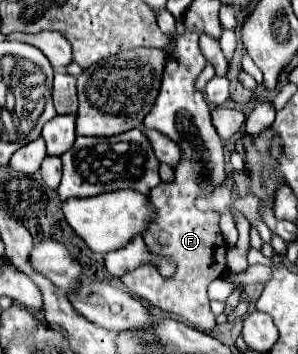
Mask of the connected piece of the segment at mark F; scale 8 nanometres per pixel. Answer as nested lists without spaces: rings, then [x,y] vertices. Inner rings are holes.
[[[195,30],[175,34],[175,44],[171,46],[171,54],[165,62],[163,82],[155,106],[143,120],[147,128],[163,132],[183,148],[183,162],[175,166],[175,182],[159,184],[149,192],[149,202],[155,208],[155,218],[143,232],[145,246],[151,250],[151,254],[173,258],[177,262],[177,270],[171,278],[163,278],[159,270],[145,264],[123,274],[119,280],[135,298],[143,298],[163,312],[183,316],[183,320],[195,328],[211,330],[215,326],[215,316],[209,308],[207,286],[215,278],[225,274],[227,246],[219,230],[219,214],[201,212],[195,208],[193,202],[199,194],[209,194],[211,186],[219,186],[219,182],[223,182],[225,146],[211,122],[211,110],[203,92],[195,88],[195,82],[205,66],[207,58],[199,48],[199,34]]]

